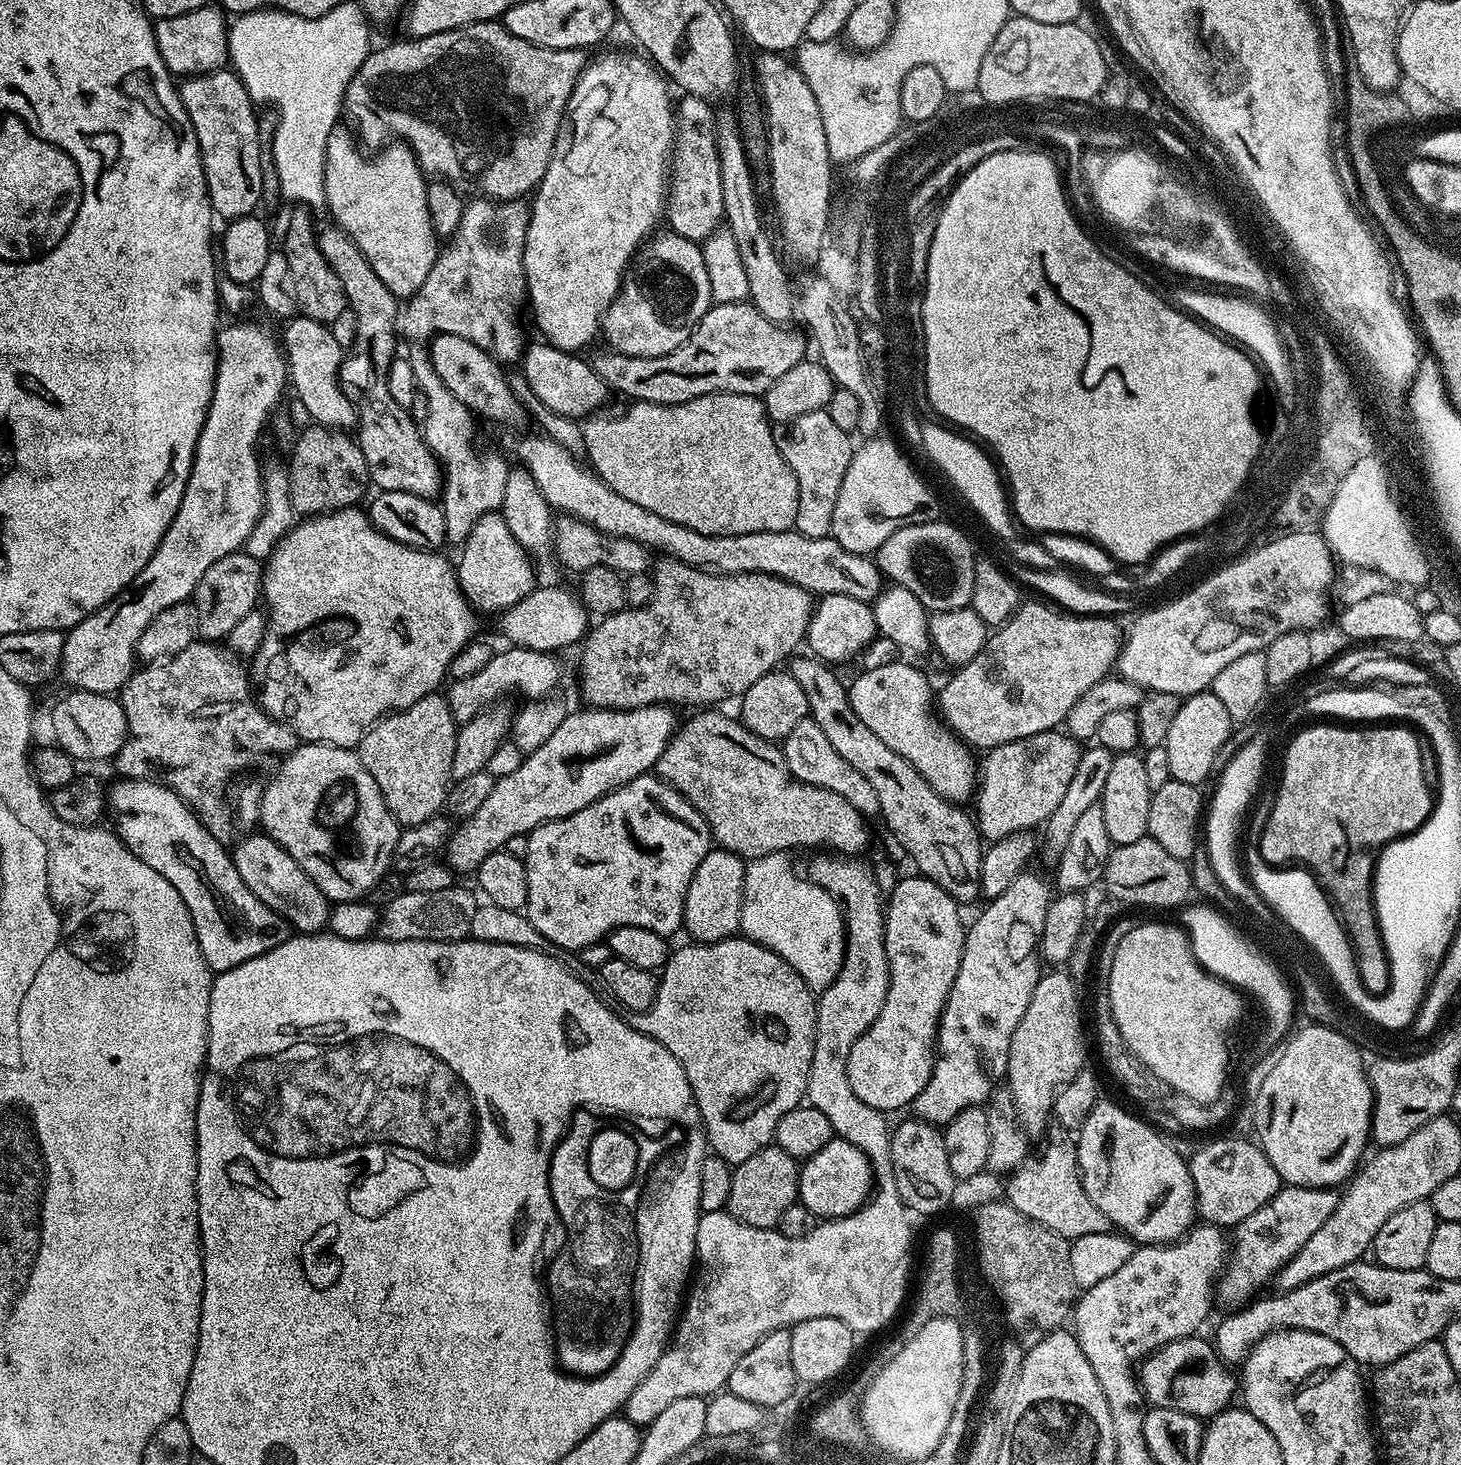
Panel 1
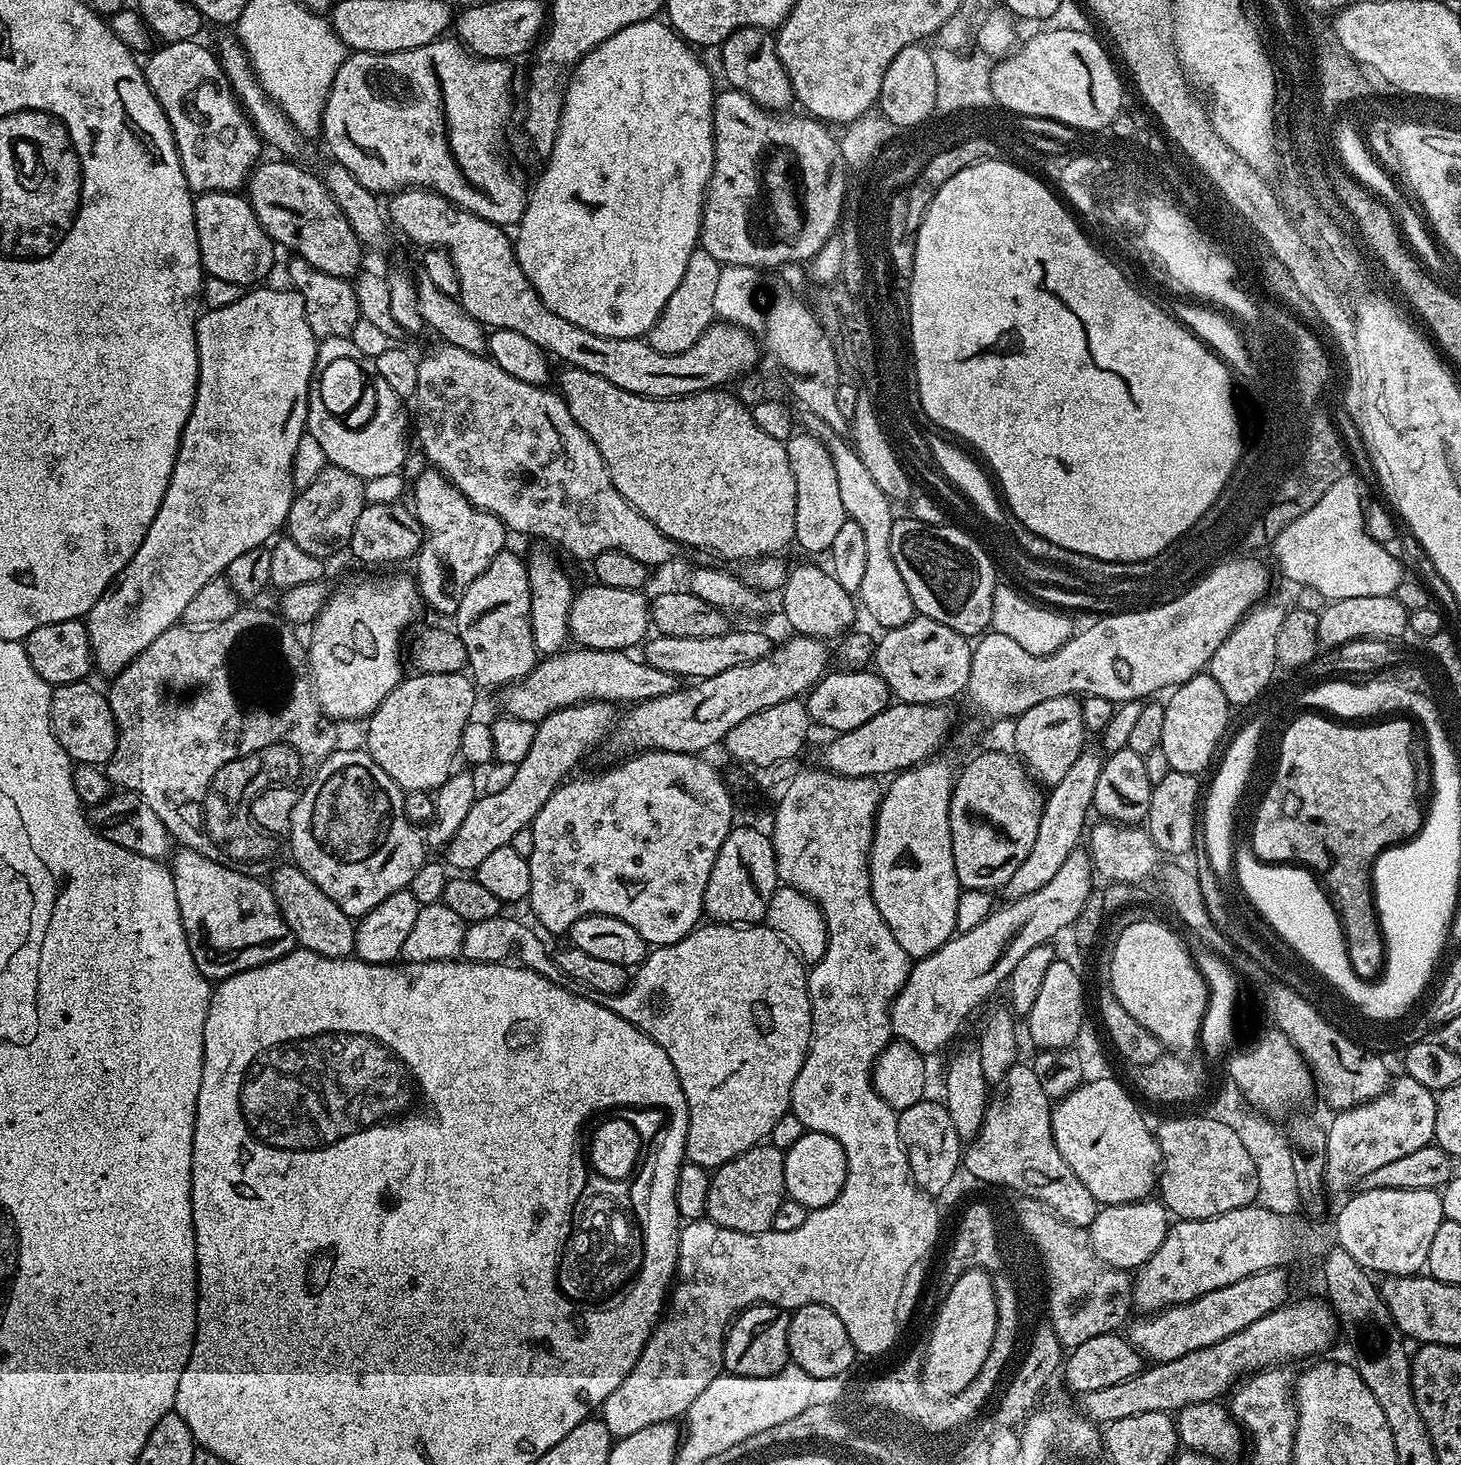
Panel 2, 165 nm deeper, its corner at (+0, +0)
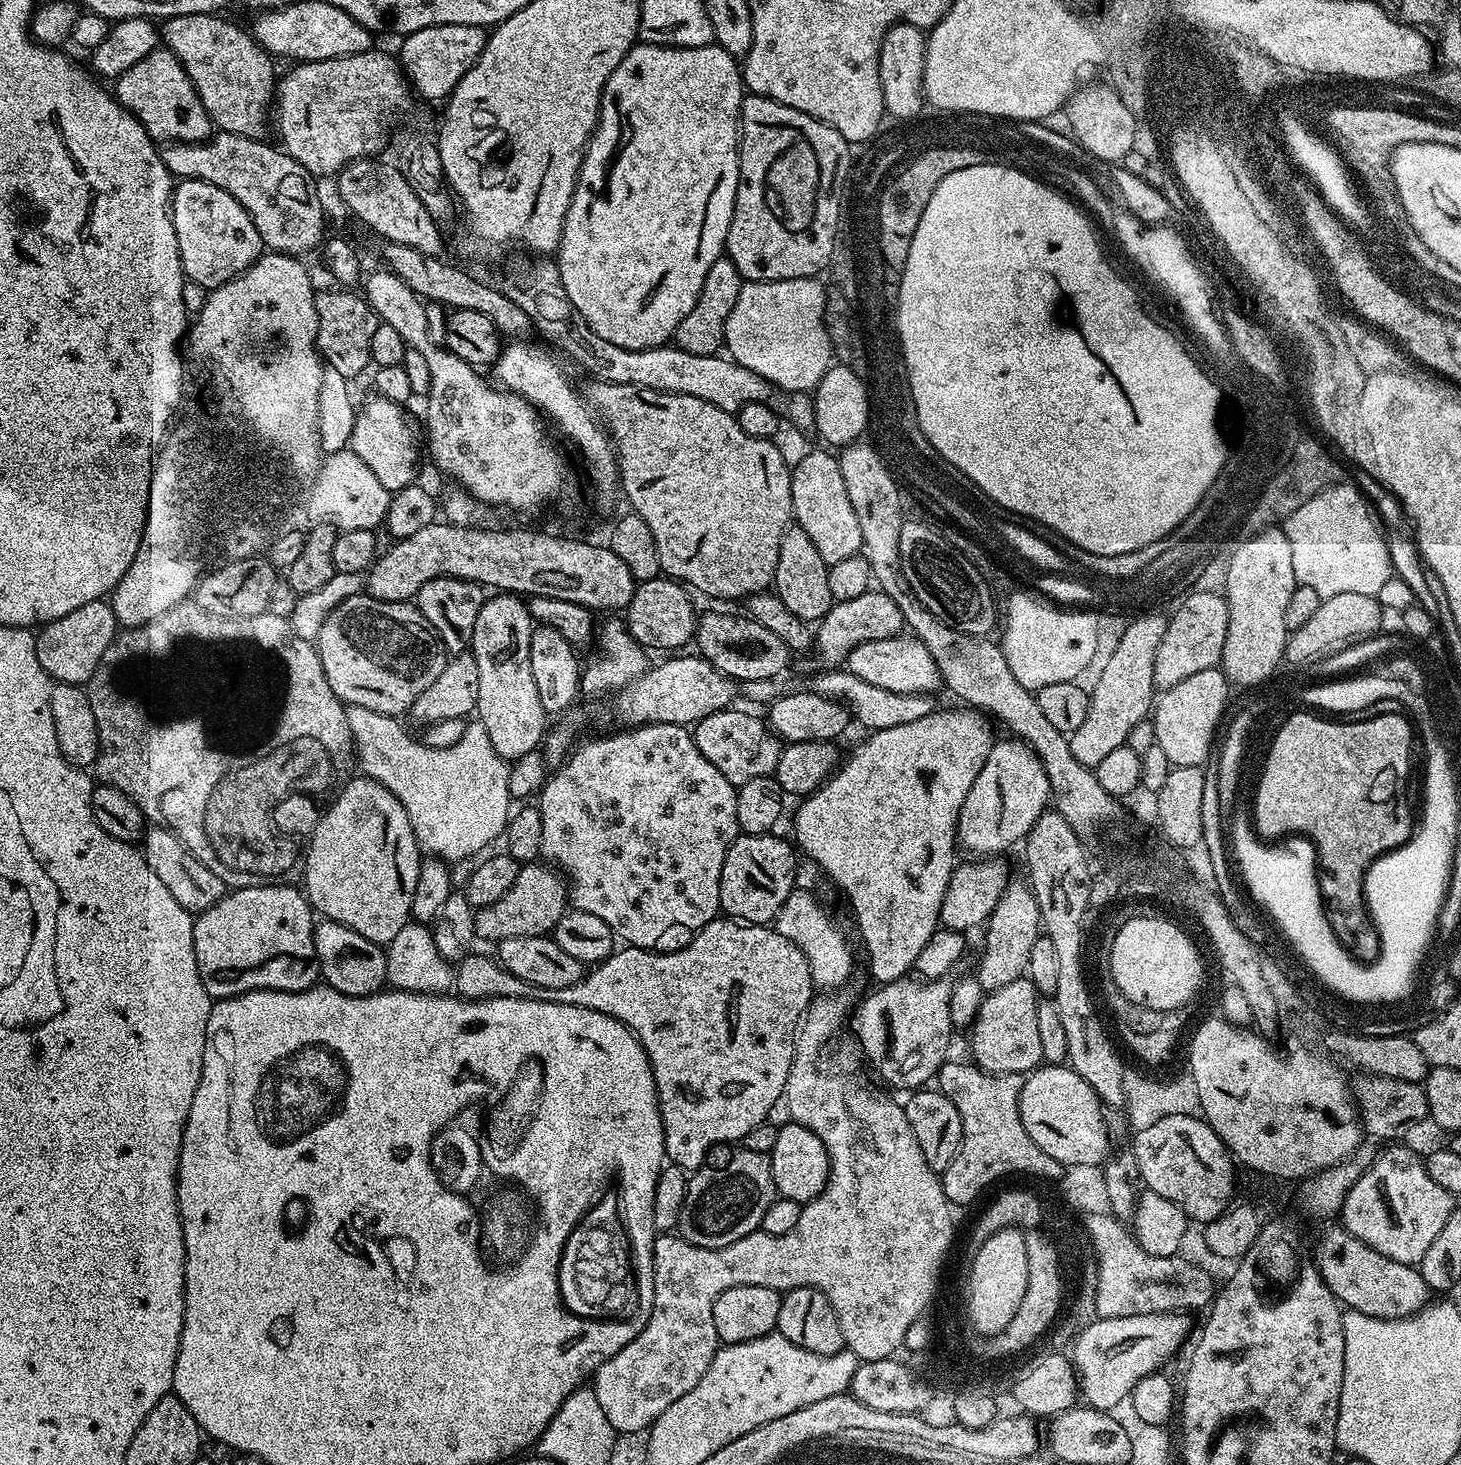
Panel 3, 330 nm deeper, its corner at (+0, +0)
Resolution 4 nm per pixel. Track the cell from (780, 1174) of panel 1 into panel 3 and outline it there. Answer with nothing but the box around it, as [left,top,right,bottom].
[678,1143,777,1246]

